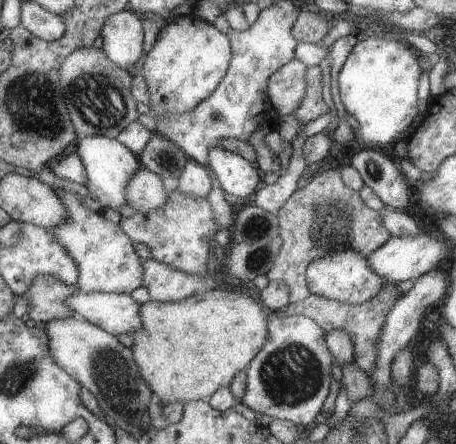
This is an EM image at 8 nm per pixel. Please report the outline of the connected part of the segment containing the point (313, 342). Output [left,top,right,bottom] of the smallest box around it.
[239,314,332,426]

